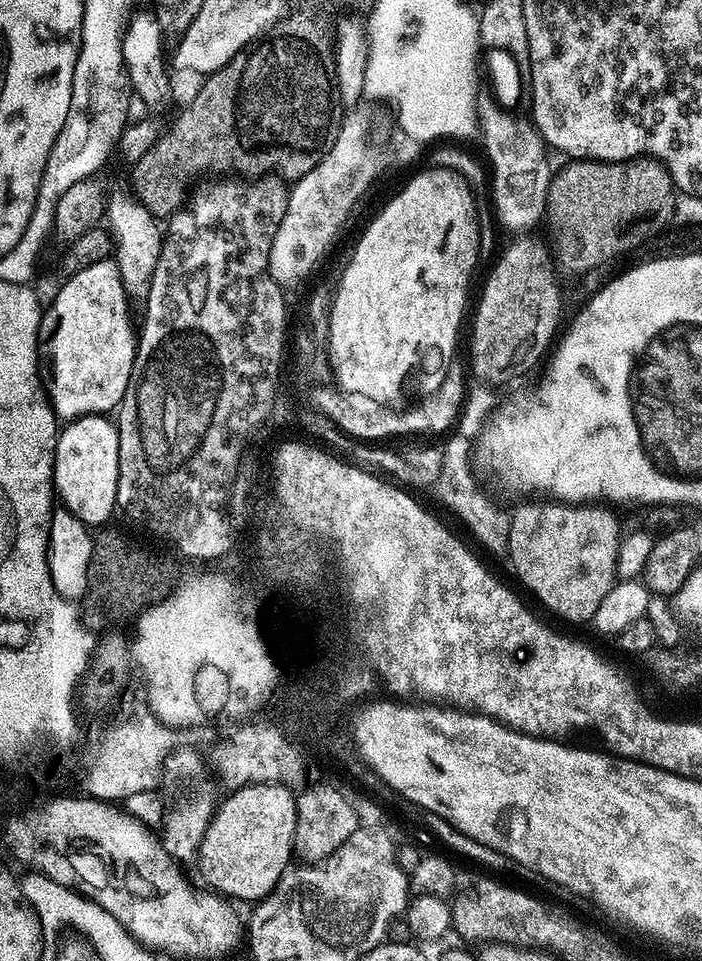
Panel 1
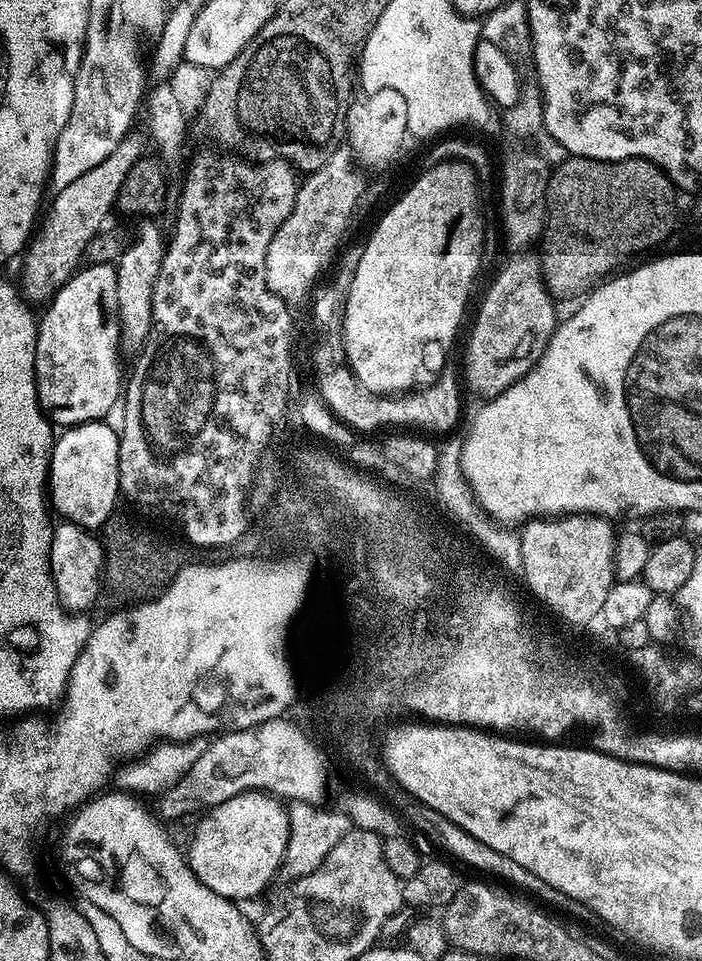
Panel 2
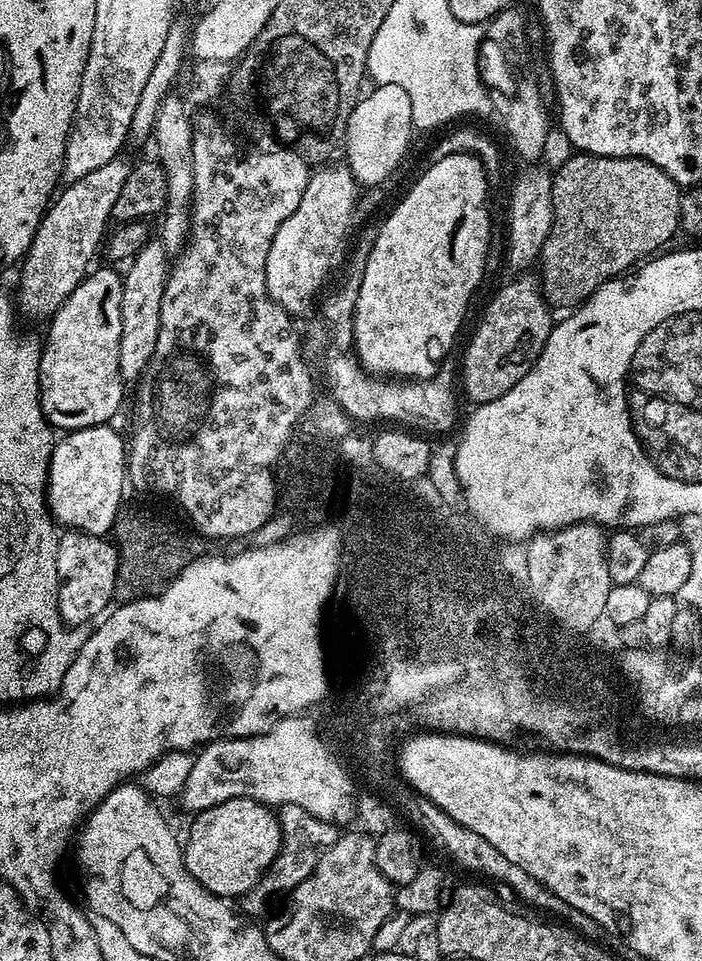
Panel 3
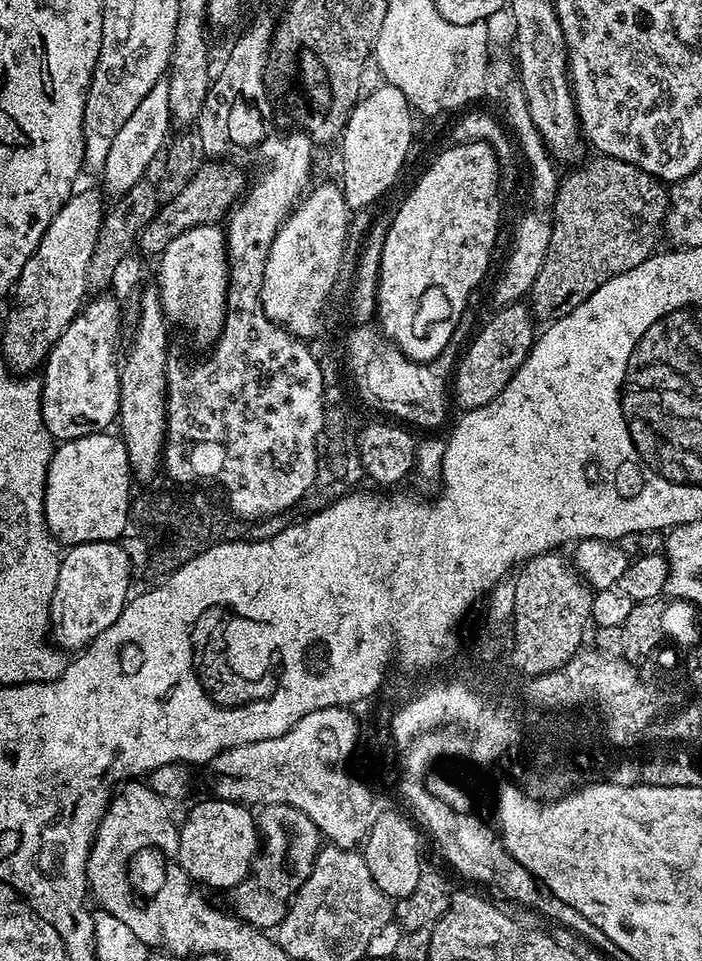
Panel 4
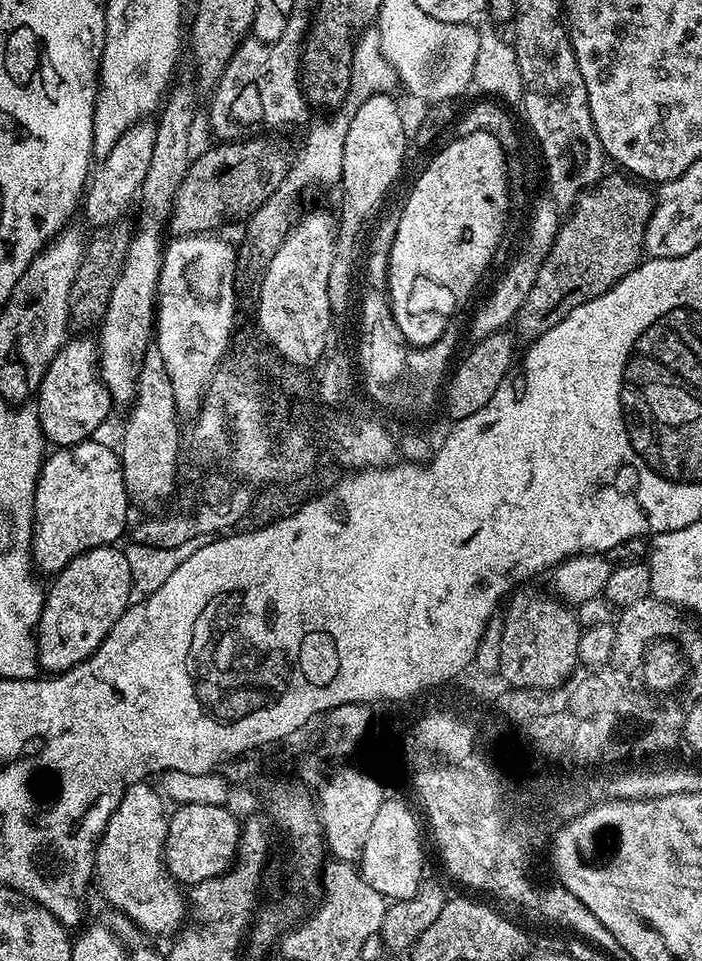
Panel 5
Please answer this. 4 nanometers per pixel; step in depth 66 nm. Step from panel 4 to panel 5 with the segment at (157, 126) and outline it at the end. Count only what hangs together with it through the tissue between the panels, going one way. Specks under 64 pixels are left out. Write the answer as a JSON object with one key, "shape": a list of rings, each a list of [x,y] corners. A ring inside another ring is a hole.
{"shape":[[[152,118],[139,120],[134,126],[130,126],[130,130],[126,130],[126,134],[122,134],[122,138],[118,138],[118,142],[114,142],[114,150],[110,150],[110,154],[106,154],[95,165],[82,197],[82,216],[84,212],[93,229],[113,224],[125,215],[124,211],[131,204],[133,207],[140,184],[146,178],[146,170],[150,170],[155,137],[156,120]]]}

